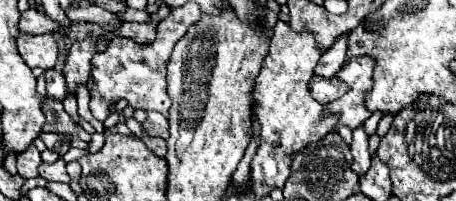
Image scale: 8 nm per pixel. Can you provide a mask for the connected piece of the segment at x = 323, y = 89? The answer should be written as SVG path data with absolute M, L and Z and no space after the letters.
M315 75L311 81L309 81L309 89L311 89L311 97L315 101L319 101L321 105L327 105L339 97L343 97L343 93L347 91L347 85L343 85L343 81L339 81L337 77L319 77Z

